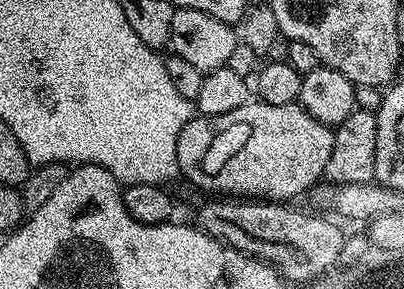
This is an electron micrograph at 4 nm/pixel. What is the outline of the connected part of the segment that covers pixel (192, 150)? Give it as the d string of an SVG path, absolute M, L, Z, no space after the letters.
M249 102L221 116L197 115L178 134L176 167L196 188L204 192L221 192L224 198L255 198L260 202L292 202L307 188L321 183L330 150L334 150L335 131L306 114L299 103L270 106L263 102Z

